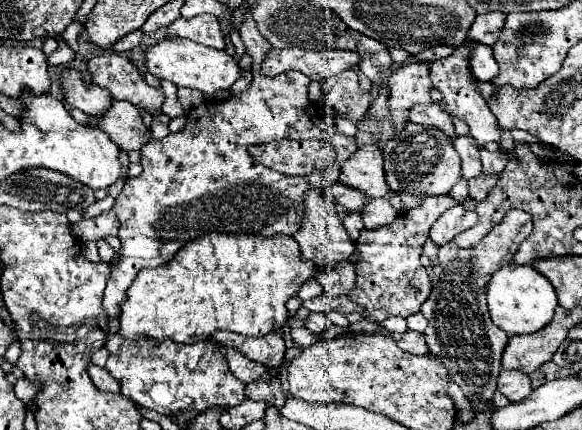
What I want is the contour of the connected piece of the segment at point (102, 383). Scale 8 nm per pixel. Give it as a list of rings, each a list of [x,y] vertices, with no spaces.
[[[90,365],[88,373],[90,373],[90,377],[92,377],[92,381],[96,383],[98,389],[110,391],[110,393],[120,393],[120,383],[116,383],[116,379],[112,379],[112,375],[106,371],[106,367]]]

